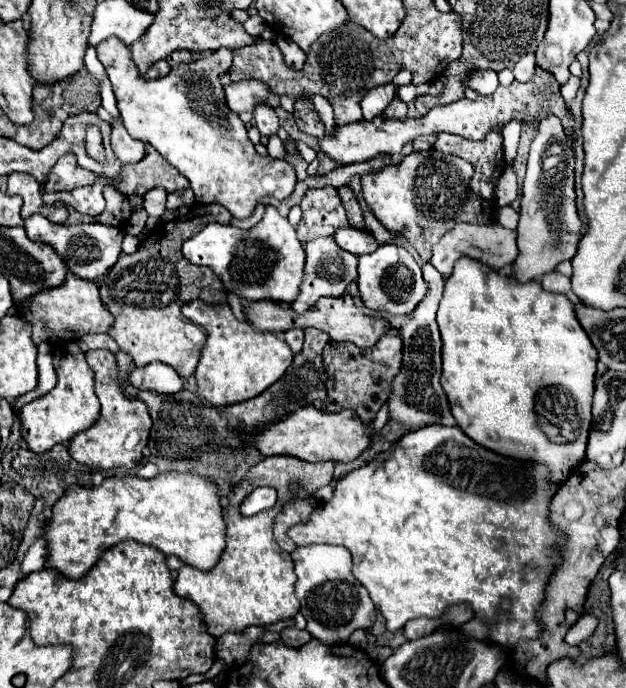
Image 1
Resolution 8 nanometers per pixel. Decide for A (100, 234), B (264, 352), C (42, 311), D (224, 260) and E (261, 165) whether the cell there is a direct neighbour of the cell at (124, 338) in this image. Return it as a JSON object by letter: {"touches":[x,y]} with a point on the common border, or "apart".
{"A":{"touches":[114,264]},"B":{"touches":[198,324]},"C":{"touches":[106,307]},"D":{"touches":[201,265]},"E":{"touches":[217,204]}}

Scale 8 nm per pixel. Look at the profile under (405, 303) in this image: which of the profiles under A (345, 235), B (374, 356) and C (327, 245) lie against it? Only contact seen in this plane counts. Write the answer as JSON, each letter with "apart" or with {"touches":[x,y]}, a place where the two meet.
{"A":{"touches":[368,252]},"B":"apart","C":{"touches":[356,267]}}

